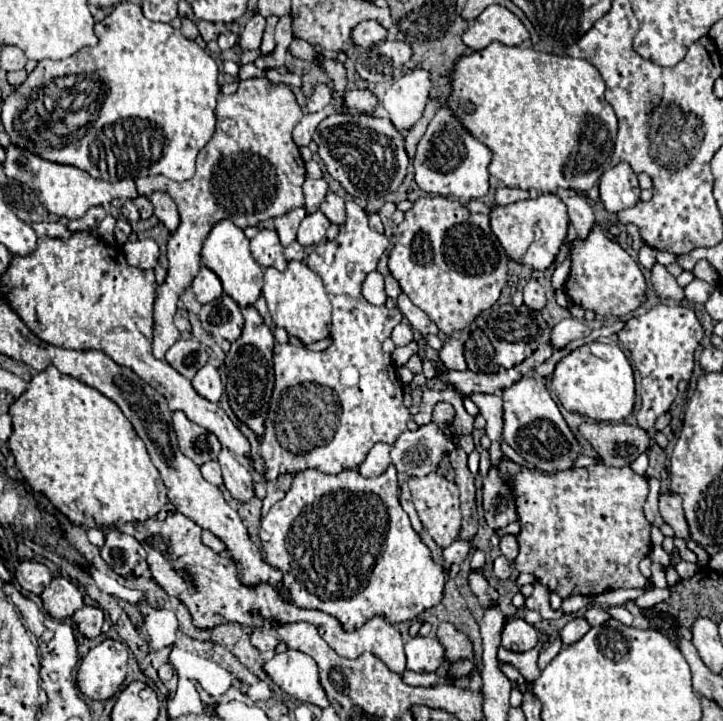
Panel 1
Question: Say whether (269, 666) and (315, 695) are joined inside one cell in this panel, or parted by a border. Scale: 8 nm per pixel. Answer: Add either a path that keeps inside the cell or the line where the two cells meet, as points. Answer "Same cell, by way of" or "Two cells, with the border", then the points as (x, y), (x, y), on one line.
Same cell, by way of (315, 692)

